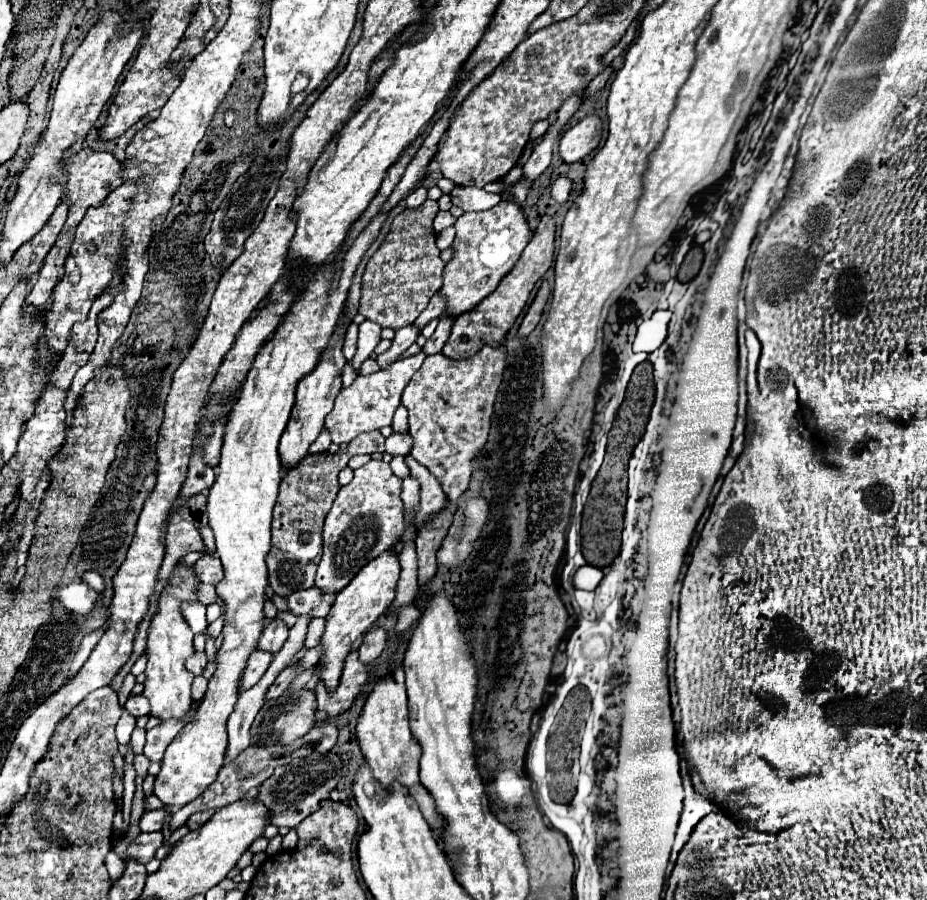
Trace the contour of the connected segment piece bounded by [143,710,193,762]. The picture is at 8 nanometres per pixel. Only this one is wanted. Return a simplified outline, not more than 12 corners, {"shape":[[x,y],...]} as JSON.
{"shape":[[193,718],[167,720],[147,730],[145,756],[161,760],[165,748]]}

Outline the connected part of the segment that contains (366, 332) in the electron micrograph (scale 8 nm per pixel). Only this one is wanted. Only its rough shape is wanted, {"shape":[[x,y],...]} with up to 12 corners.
{"shape":[[365,320],[358,326],[353,368],[359,370],[381,341],[381,326]]}

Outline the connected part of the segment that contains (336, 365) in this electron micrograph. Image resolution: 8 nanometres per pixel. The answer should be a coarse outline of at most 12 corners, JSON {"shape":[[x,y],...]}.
{"shape":[[345,326],[319,368],[299,382],[279,442],[285,470],[299,466],[341,390]]}

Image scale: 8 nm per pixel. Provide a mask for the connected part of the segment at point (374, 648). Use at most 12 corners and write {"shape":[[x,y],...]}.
{"shape":[[373,626],[359,646],[359,660],[373,662],[385,648],[387,634]]}

